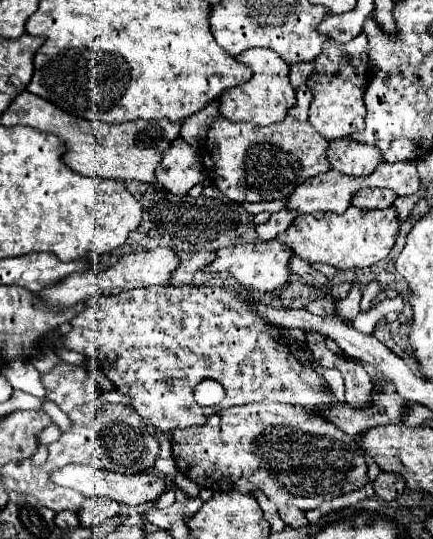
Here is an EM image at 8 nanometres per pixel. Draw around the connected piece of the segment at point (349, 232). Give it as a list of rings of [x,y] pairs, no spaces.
[[[394,205],[386,207],[386,209],[350,207],[342,215],[336,215],[336,213],[298,215],[294,219],[294,223],[288,227],[288,231],[284,231],[284,235],[278,235],[276,239],[280,243],[286,243],[288,247],[292,247],[294,253],[298,257],[302,257],[306,263],[328,263],[336,269],[352,269],[352,267],[370,267],[374,263],[382,261],[384,257],[388,257],[388,253],[392,251],[392,247],[396,243],[398,229],[400,229],[400,221],[398,221],[398,211],[396,211]]]

